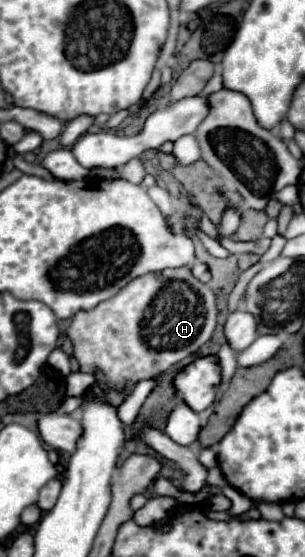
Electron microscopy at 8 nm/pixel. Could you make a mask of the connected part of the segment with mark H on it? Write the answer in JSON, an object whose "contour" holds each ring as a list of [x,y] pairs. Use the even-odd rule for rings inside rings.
{"contour":[[[189,268],[163,270],[159,274],[147,274],[129,282],[115,298],[101,302],[93,310],[83,310],[73,316],[67,336],[73,342],[73,358],[79,362],[79,370],[87,374],[103,372],[113,390],[123,392],[129,384],[139,380],[151,380],[161,376],[173,364],[195,354],[213,334],[217,324],[217,302],[213,290],[199,282]]]}

